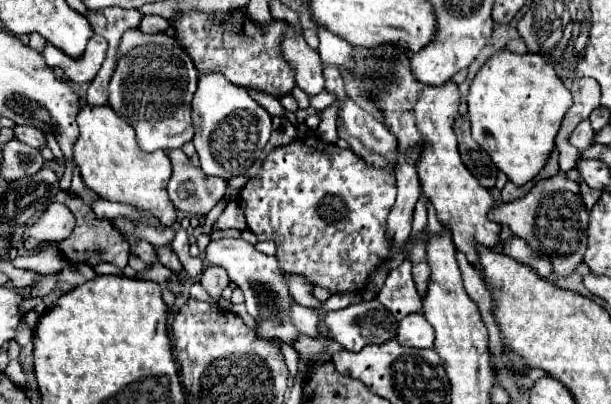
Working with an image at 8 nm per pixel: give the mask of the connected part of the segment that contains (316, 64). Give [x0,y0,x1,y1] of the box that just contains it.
[282,26,324,96]

